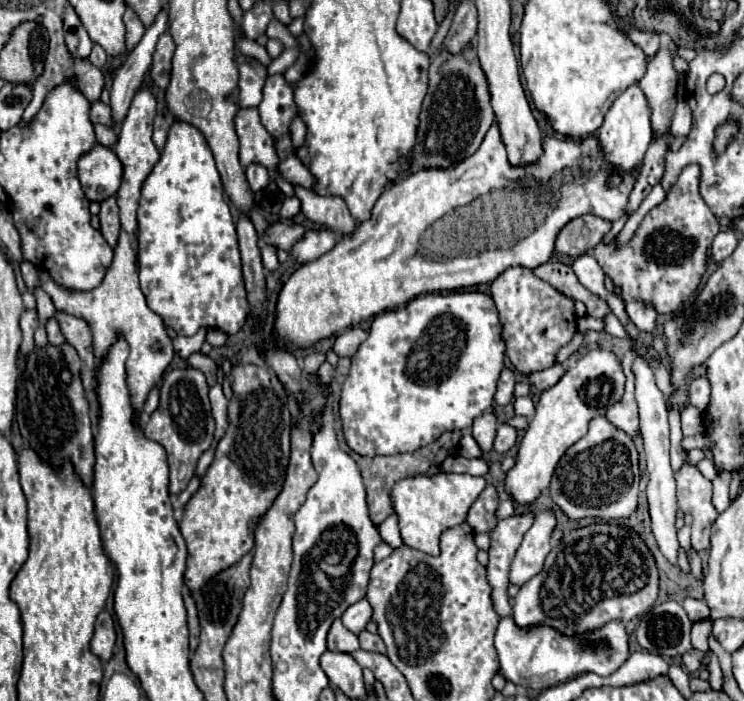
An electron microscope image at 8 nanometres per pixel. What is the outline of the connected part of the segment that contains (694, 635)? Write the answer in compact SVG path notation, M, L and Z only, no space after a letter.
M697 621L693 623L693 631L691 631L691 643L695 649L707 653L709 651L709 645L707 645L707 637L711 633L711 621Z

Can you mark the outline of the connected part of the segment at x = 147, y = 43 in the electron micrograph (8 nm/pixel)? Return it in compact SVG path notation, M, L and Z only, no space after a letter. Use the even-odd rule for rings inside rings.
M167 11L159 13L159 17L151 25L151 29L145 31L139 45L127 57L125 65L115 73L115 79L111 85L111 103L109 103L111 115L113 115L111 129L117 131L117 127L123 123L127 109L131 105L131 97L135 95L135 89L139 89L145 73L151 67L151 57L153 57L157 39L165 31L167 31Z

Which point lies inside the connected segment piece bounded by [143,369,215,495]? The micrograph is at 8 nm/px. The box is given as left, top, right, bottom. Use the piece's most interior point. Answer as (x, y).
(183, 424)

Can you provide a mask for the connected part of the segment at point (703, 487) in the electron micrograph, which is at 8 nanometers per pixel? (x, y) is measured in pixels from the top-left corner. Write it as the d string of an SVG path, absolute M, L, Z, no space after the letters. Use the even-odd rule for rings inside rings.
M687 463L675 473L675 481L681 511L693 515L691 547L695 551L709 549L709 531L717 519L717 511L711 503L711 481L707 481L697 467Z

